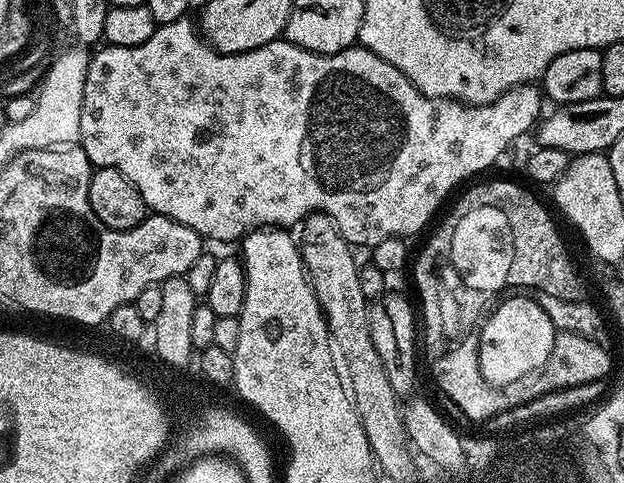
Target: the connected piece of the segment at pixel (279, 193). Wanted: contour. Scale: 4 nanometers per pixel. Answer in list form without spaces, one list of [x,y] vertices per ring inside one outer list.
[[[184,16],[179,18],[179,22],[158,24],[151,38],[143,42],[143,46],[104,45],[97,54],[95,52],[90,57],[83,88],[83,106],[80,108],[78,143],[94,169],[119,170],[119,174],[123,174],[123,178],[127,178],[127,182],[131,182],[131,186],[135,186],[135,190],[143,194],[143,202],[150,213],[171,218],[195,230],[206,241],[237,242],[254,228],[297,226],[311,212],[326,212],[351,246],[372,246],[392,236],[410,238],[409,236],[423,231],[425,227],[430,227],[429,219],[437,211],[442,211],[441,203],[448,198],[449,191],[456,184],[464,185],[474,179],[472,176],[476,172],[487,171],[524,132],[532,133],[543,116],[543,92],[536,83],[515,86],[490,104],[470,106],[459,100],[440,100],[423,95],[402,72],[391,66],[391,62],[360,46],[324,56],[318,52],[303,50],[290,40],[278,38],[267,42],[267,46],[259,46],[250,52],[222,54],[194,25],[192,28],[190,22],[190,17]]]

